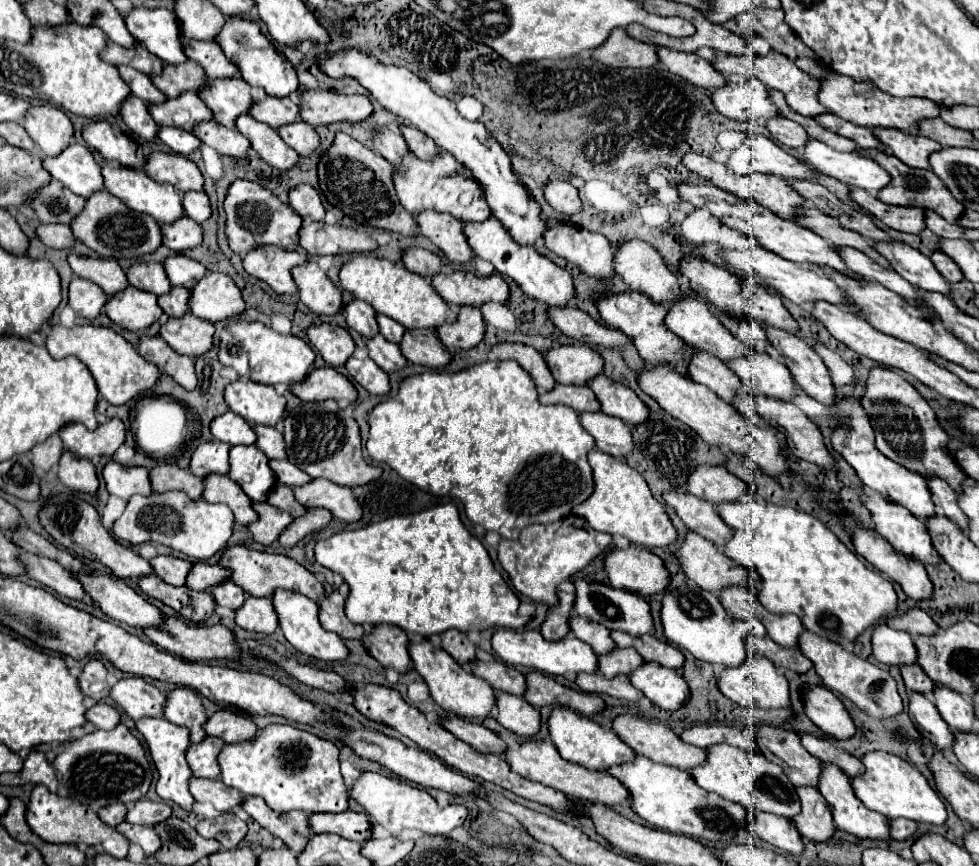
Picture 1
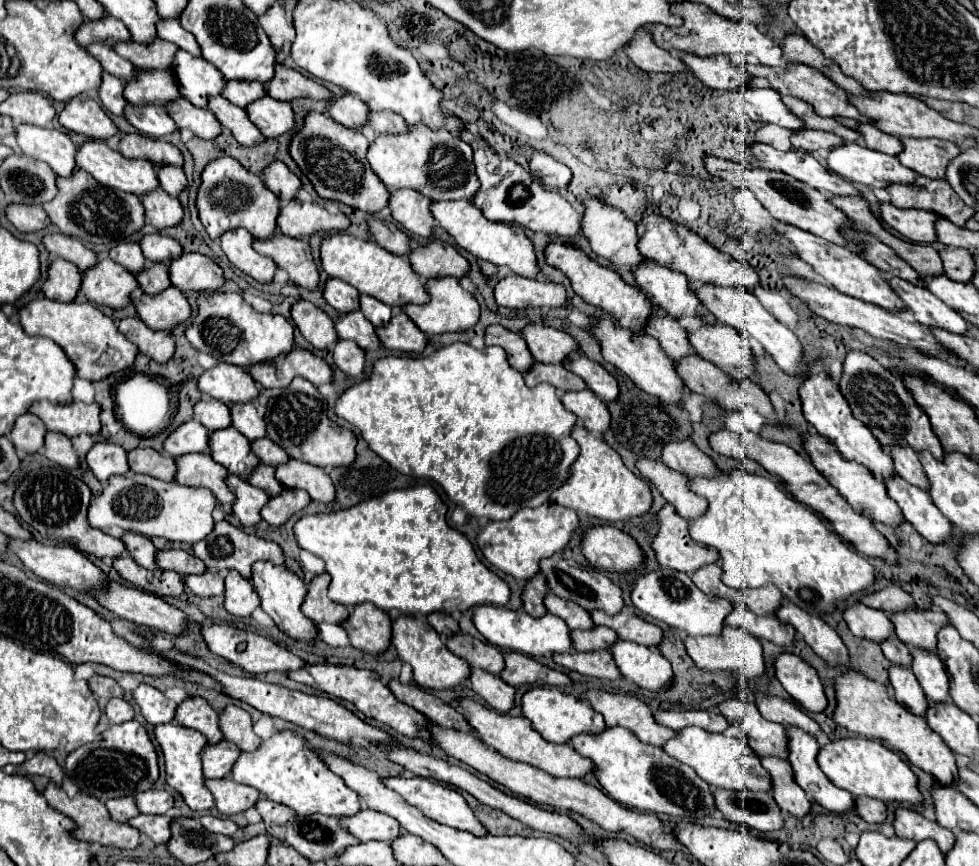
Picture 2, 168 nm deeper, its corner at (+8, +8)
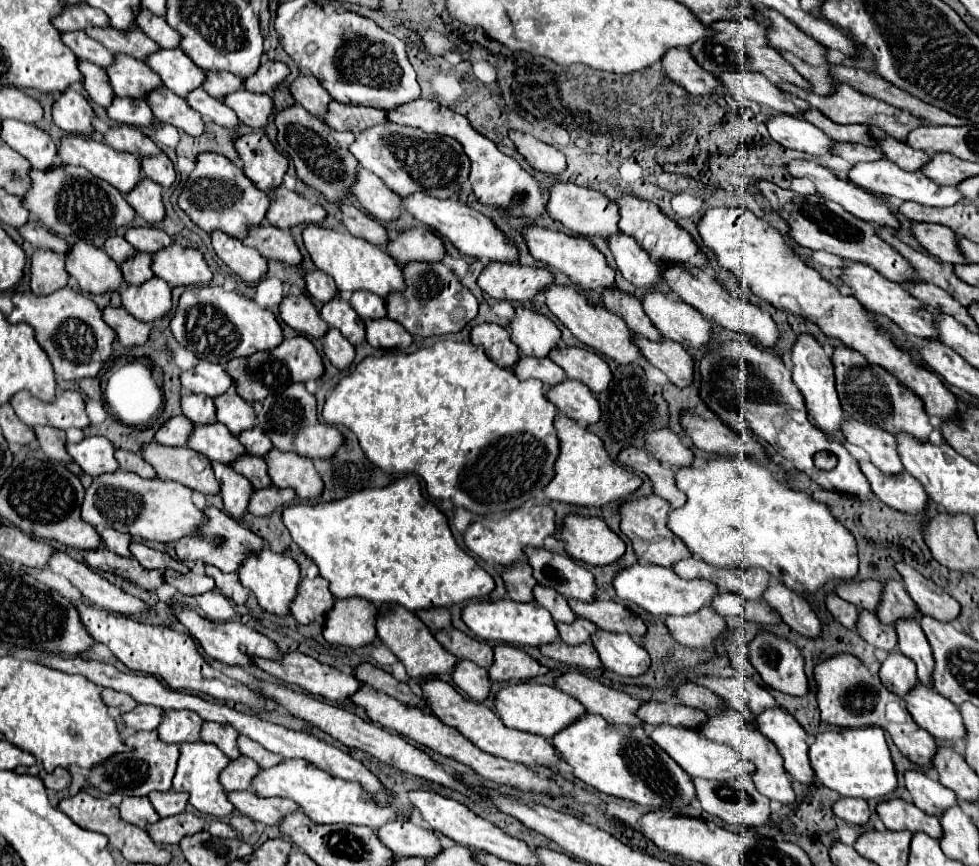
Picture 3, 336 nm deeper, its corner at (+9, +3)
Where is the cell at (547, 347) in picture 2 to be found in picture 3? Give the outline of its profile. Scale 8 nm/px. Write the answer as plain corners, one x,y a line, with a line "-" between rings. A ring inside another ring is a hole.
517,307
509,321
511,341
519,347
519,353
533,357
547,357
561,339
561,331
545,315

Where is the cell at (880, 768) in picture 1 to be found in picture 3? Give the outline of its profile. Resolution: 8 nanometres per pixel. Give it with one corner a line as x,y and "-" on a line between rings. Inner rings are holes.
831,729
815,735
809,745
809,761
817,781
845,797
885,797
897,789
897,773
883,737
883,729

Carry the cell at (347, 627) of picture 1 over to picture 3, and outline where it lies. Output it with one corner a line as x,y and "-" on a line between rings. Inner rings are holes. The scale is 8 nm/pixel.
317,575
315,579
303,579
297,587
297,595
291,601
291,615
307,625
311,621
321,621
333,605
333,595
329,591
329,583

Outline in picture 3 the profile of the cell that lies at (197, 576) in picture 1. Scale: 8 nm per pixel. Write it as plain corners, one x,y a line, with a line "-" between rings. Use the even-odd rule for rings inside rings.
131,541
129,545
129,551
131,555
141,563
141,567
145,569
175,569
179,573
189,573
189,567
177,559
171,559
167,553
161,553
161,551
155,551
155,549
149,549
147,545
139,543
139,541

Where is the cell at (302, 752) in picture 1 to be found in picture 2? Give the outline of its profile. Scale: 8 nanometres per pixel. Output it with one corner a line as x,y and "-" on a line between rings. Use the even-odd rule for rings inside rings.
292,730
274,732
268,740
262,740
258,750
240,752
232,764
232,780
246,784
262,792
268,800
290,806
300,814
324,814
324,816
352,816
360,810
358,796
350,790
340,776
336,776
324,760
306,744
304,736

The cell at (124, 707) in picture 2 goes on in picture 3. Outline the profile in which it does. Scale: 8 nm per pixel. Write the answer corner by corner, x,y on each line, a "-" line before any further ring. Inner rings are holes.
139,705
131,713
123,715
125,725
137,731
155,731
161,725
161,719
163,719
163,709
155,705

